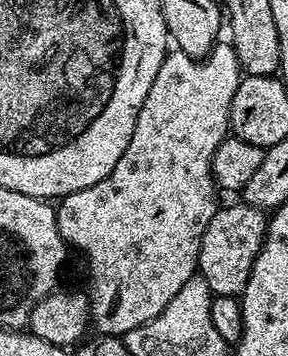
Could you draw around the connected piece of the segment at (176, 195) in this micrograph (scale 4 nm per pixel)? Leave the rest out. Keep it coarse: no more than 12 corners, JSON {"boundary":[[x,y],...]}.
{"boundary":[[233,43],[164,58],[128,150],[57,201],[99,337],[198,272]]}

